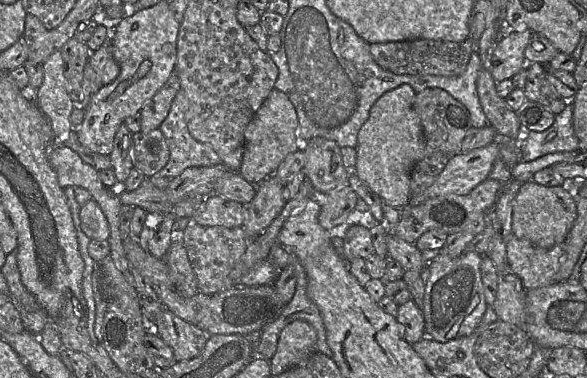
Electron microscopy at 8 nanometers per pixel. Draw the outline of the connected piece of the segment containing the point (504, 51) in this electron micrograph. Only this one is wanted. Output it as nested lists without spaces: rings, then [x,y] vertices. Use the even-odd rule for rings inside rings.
[[[515,29],[499,40],[491,56],[491,70],[496,82],[511,79],[525,68],[524,52],[533,35],[531,29]]]

